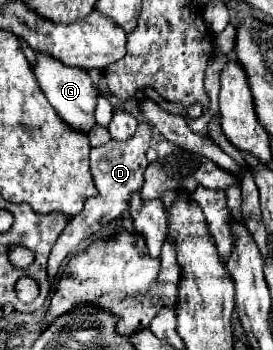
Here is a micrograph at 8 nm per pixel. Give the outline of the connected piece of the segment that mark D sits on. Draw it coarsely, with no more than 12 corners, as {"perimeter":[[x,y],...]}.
{"perimeter":[[147,123],[127,141],[91,149],[99,193],[71,217],[47,263],[51,283],[65,257],[129,207],[143,185]]}

